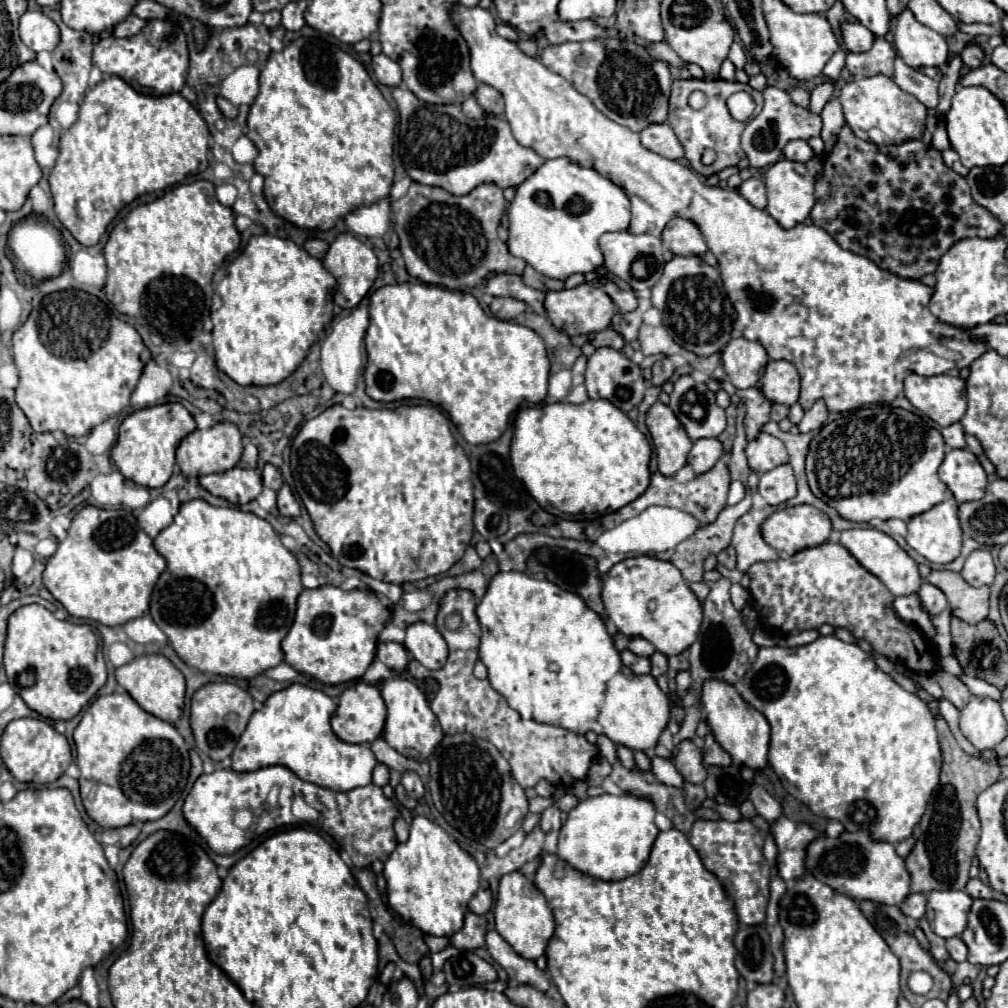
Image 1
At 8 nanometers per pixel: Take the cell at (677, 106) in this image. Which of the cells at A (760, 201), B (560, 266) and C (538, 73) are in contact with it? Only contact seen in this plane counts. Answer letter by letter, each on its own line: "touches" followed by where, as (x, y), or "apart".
A: apart
B: apart
C: touches (693, 169)

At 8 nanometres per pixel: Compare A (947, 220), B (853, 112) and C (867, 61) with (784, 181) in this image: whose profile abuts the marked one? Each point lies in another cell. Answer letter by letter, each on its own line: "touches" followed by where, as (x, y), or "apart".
A: touches (814, 198)
B: apart
C: apart

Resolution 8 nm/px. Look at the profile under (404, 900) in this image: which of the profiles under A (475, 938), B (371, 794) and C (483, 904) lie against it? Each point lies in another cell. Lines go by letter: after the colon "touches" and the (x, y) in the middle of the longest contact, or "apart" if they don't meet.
A: touches (462, 926)
B: touches (391, 852)
C: touches (473, 894)

